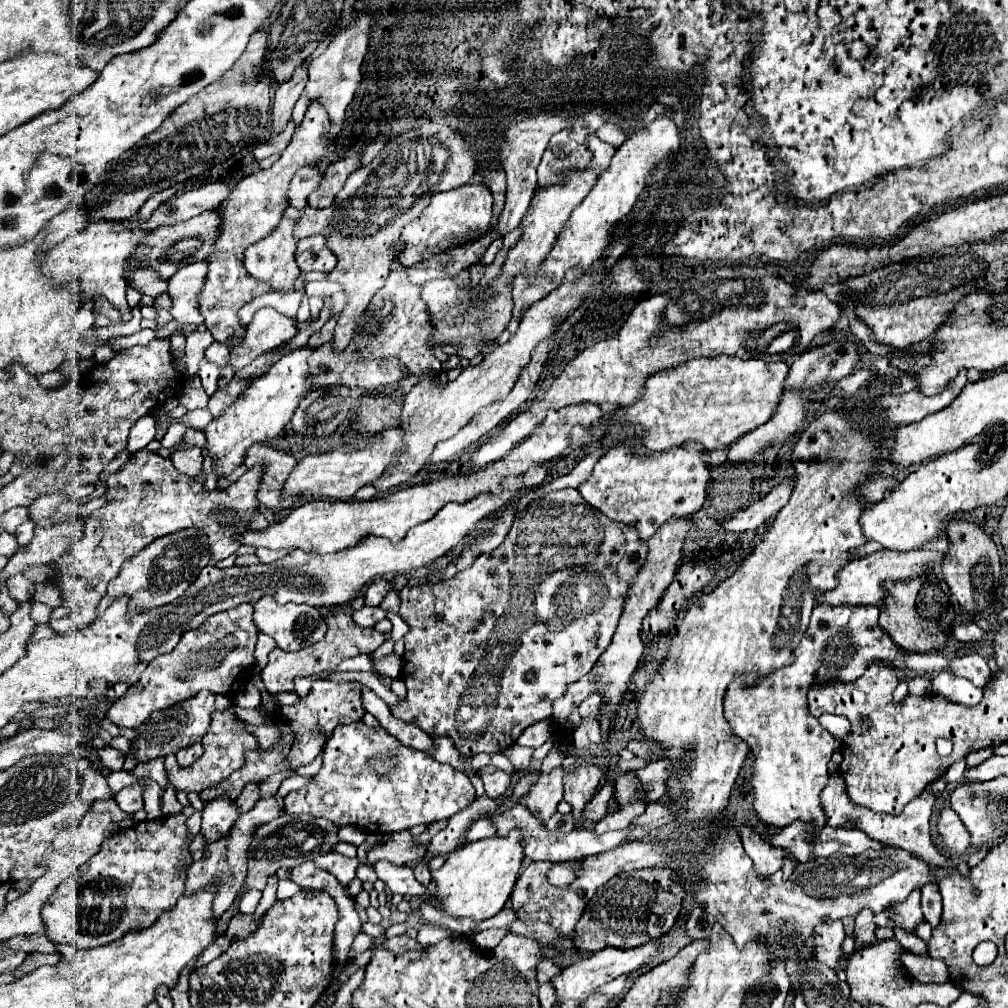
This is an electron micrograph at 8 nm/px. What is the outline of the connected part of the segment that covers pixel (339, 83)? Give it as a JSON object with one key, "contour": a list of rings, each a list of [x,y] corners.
{"contour":[[[362,13],[356,21],[352,21],[348,27],[340,29],[338,35],[334,35],[334,39],[330,41],[328,49],[324,53],[320,53],[318,57],[314,57],[308,65],[308,83],[304,87],[306,91],[306,97],[312,101],[320,101],[328,115],[330,115],[330,131],[328,131],[328,139],[334,139],[340,131],[340,125],[344,121],[344,113],[346,113],[346,107],[352,103],[352,97],[354,97],[354,91],[362,79],[360,75],[360,65],[362,65],[362,59],[368,51],[368,31],[370,31],[370,15]]]}

